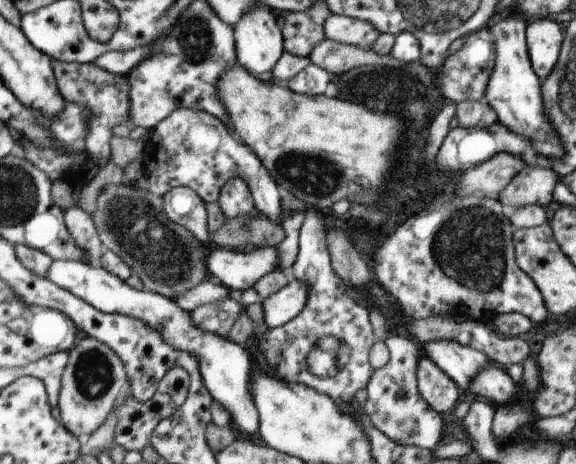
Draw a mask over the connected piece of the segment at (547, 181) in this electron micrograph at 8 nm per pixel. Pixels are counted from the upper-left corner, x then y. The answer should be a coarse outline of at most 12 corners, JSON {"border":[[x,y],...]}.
{"border":[[525,165],[500,191],[507,217],[522,205],[546,205],[558,177]]}

